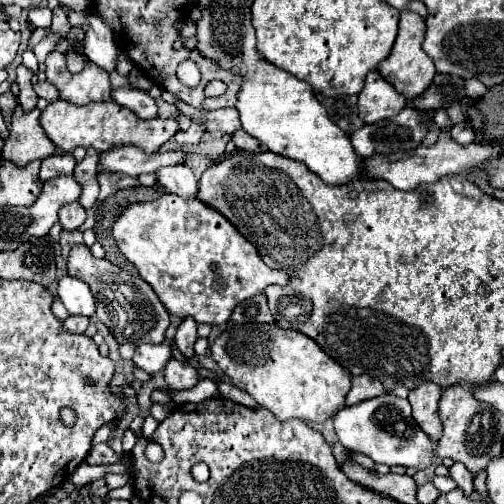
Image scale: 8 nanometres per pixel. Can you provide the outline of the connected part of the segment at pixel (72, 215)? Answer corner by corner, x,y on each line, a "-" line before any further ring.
78,201
62,207
62,211
58,215
60,215
60,223
62,223
64,231
76,231
86,221
86,211

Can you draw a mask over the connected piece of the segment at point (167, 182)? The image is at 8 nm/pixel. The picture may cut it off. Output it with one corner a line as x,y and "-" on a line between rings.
186,165
162,167
156,171
156,177
168,193
176,193
180,197
196,197
198,193
198,181

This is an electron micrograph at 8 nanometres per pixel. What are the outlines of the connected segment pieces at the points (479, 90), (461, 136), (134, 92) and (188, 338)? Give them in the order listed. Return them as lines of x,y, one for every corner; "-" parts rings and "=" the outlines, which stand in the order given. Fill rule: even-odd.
468,79
466,81
466,95
470,97
470,99
480,99
480,97
484,97
484,93
488,91
488,87
484,87
480,81
474,81
474,79
=
456,124
450,130
451,138
461,145
473,143
475,141
475,132
473,128
466,124
=
124,87
124,89
112,91
112,99
118,101
122,107
128,107
130,111
134,111
142,119
154,119
154,117
158,117
156,101
146,91
=
186,317
174,337
174,345
186,355
186,357
194,357
194,341
198,339
196,335
196,321
192,317

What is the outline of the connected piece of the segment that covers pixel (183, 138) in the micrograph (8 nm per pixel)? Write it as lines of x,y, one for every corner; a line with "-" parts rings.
194,121
194,125
188,131
184,131
182,135
176,135
176,141
178,141
178,145
196,145
200,141
202,133
204,133
204,127

